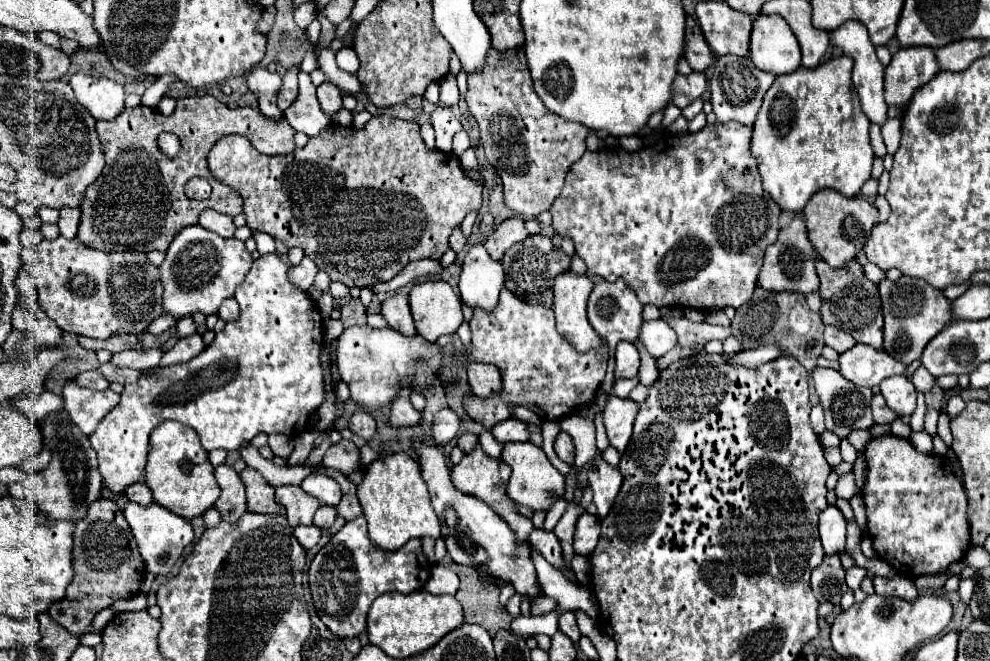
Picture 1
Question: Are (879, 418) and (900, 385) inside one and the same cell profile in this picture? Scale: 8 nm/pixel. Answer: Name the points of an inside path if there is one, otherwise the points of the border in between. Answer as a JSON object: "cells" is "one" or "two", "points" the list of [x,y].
{"cells":"two","points":[[881,393],[882,396],[884,396],[884,398],[886,399],[887,405],[894,412],[896,412],[896,414],[899,417]]}

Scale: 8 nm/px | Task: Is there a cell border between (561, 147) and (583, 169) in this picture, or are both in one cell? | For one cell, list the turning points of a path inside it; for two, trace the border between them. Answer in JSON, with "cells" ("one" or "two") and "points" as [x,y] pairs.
{"cells":"two","points":[[549,210],[552,202],[563,190],[568,170],[587,151]]}

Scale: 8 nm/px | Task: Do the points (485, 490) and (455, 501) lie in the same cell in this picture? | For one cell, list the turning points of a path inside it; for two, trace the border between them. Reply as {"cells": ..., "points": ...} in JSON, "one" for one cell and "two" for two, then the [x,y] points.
{"cells":"two","points":[[451,474],[452,484],[460,492],[468,493],[468,496],[475,496],[478,500],[484,501],[484,504],[490,506],[498,515]]}

